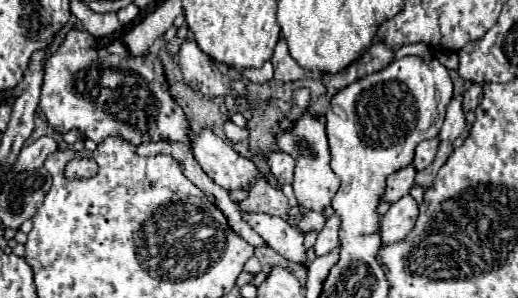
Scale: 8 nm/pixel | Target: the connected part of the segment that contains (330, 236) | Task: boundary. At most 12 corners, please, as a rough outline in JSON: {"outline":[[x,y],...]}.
{"outline":[[328,210],[322,232],[314,244],[316,256],[340,246],[340,220]]}

